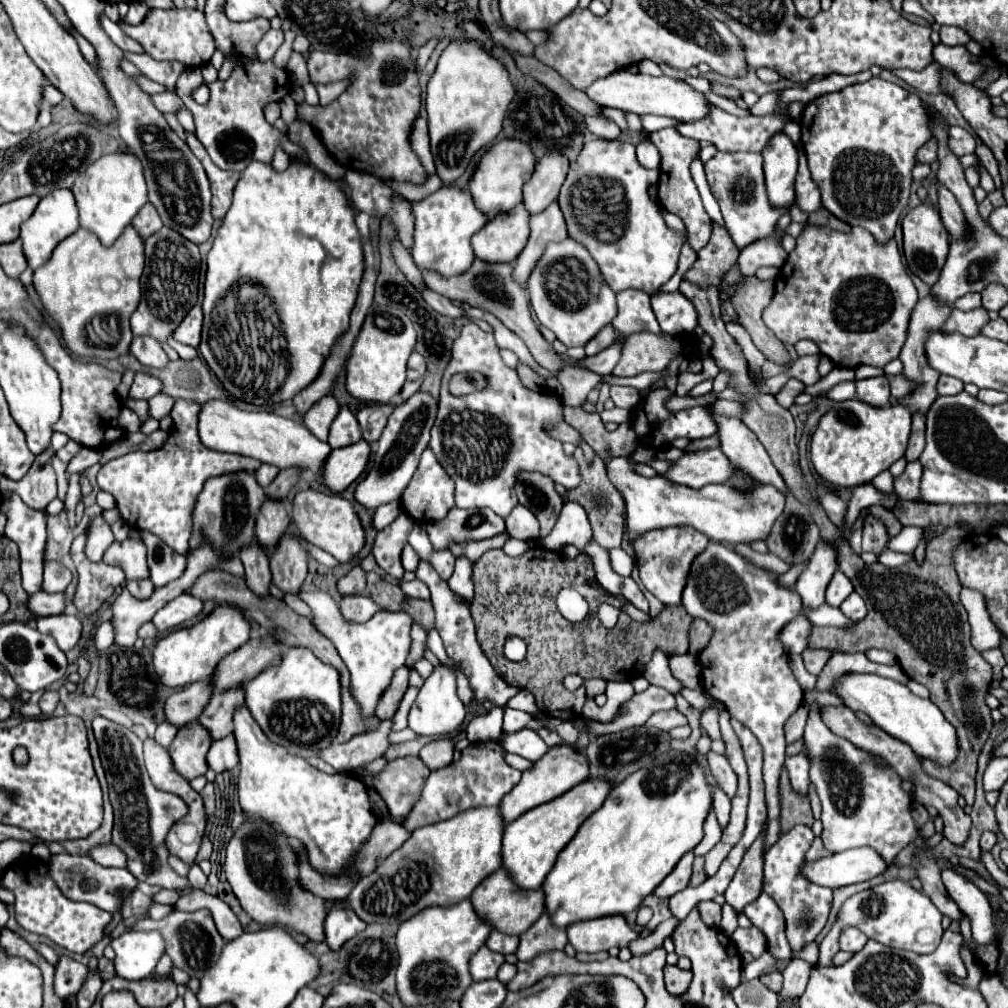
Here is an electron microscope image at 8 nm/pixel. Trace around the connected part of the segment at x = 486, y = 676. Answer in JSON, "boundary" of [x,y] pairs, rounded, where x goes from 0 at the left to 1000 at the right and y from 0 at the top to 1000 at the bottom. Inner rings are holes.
{"boundary":[[[418,557],[412,568],[414,568],[414,574],[422,576],[426,586],[428,586],[428,598],[430,598],[430,604],[432,604],[432,622],[434,622],[438,634],[439,634],[441,646],[451,658],[457,658],[457,662],[461,662],[461,670],[465,670],[465,678],[469,682],[469,689],[473,691],[473,695],[475,697],[487,695],[489,699],[501,701],[503,695],[509,689],[515,688],[515,684],[505,682],[501,678],[501,674],[495,668],[491,668],[491,664],[487,662],[487,658],[479,650],[479,646],[477,646],[477,642],[475,642],[475,638],[471,634],[471,620],[469,620],[467,610],[465,610],[465,598],[459,596],[448,587],[443,576],[438,575],[424,557]]]}

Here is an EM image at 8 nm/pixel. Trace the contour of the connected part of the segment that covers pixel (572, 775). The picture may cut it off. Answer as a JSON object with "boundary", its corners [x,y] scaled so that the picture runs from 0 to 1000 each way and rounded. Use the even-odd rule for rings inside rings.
{"boundary":[[[557,739],[557,741],[549,741],[541,751],[537,751],[535,755],[529,757],[527,763],[523,763],[517,771],[517,775],[509,781],[509,785],[505,785],[505,789],[501,789],[501,793],[497,793],[495,797],[495,809],[499,813],[499,816],[507,816],[513,811],[517,811],[519,807],[527,805],[529,801],[535,801],[551,791],[555,791],[559,785],[568,783],[572,777],[580,775],[584,769],[584,761],[582,761],[582,753],[580,749],[568,745],[564,739]]]}

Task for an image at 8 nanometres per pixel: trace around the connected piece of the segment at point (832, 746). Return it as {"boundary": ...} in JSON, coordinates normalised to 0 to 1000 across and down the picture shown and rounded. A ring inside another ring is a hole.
{"boundary":[[[803,699],[803,713],[799,719],[799,749],[803,751],[805,757],[805,775],[811,781],[811,789],[814,793],[814,814],[816,814],[816,838],[822,846],[832,846],[844,840],[866,840],[870,842],[880,856],[886,854],[886,850],[910,830],[910,820],[904,813],[904,791],[894,783],[894,771],[884,763],[878,761],[874,763],[872,757],[852,745],[848,739],[842,735],[830,731],[824,727],[824,723],[814,715],[813,709],[813,699]]]}

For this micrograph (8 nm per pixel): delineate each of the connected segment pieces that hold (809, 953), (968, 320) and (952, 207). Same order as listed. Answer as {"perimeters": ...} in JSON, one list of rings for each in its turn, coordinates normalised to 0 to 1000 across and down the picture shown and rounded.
{"perimeters":[[[[801,936],[795,943],[787,945],[787,949],[797,949],[797,951],[803,951],[803,955],[809,955],[811,953],[811,943],[813,943],[811,936]]],[[[975,305],[963,307],[963,309],[951,309],[945,307],[943,314],[939,316],[939,320],[936,322],[934,328],[938,330],[955,330],[965,334],[967,330],[973,330],[973,324],[977,324],[977,320],[981,320],[981,311]]],[[[930,180],[930,193],[932,193],[932,201],[930,201],[932,213],[934,213],[939,229],[943,231],[945,237],[957,237],[959,235],[957,215],[951,207],[951,201],[945,195],[945,191],[934,180]]]]}

